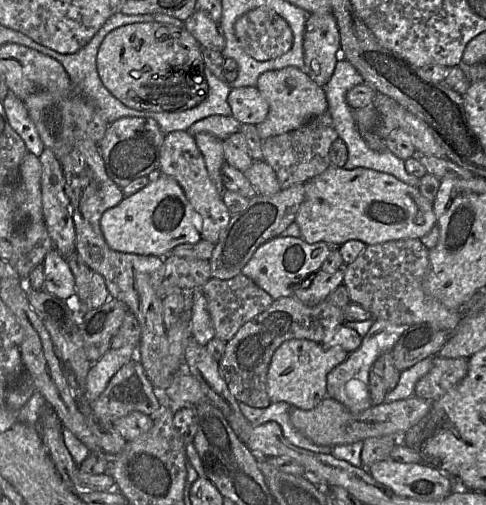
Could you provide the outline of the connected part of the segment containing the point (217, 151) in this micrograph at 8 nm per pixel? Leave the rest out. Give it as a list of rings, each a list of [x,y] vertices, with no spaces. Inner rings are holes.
[[[197,133],[194,139],[204,157],[209,177],[217,190],[223,193],[226,190],[221,175],[221,168],[225,163],[223,141],[210,133]]]

